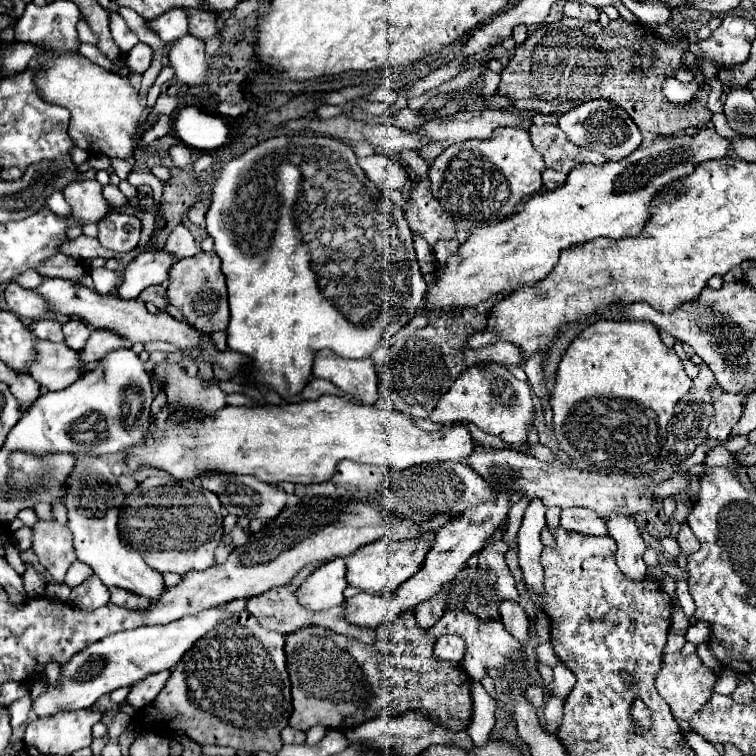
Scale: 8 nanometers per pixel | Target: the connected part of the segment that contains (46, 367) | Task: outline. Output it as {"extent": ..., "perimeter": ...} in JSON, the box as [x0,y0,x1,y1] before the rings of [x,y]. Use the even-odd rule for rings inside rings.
{"extent":[30,342,84,390],"perimeter":[[[36,342],[36,352],[40,352],[30,376],[48,390],[62,390],[84,376],[80,352],[72,350],[64,342]]]}

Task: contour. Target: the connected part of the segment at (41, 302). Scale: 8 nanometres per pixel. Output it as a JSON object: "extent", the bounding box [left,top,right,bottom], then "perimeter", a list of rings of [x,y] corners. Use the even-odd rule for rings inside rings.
{"extent":[4,284,48,318],"perimeter":[[[8,284],[4,298],[8,302],[8,306],[12,312],[22,318],[44,318],[48,312],[48,302],[44,298],[40,298],[38,292],[34,290],[26,290],[18,284]]]}

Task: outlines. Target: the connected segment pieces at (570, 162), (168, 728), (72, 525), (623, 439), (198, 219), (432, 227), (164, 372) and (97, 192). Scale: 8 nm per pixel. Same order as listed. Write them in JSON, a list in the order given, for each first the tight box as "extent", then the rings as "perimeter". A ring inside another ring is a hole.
[{"extent":[528,124,606,190],"perimeter":[[[556,124],[530,126],[528,132],[534,148],[542,154],[546,162],[546,170],[542,172],[544,188],[552,190],[564,184],[568,172],[578,164],[590,162],[594,166],[602,166],[606,162],[602,154],[572,144]]]},{"extent":[138,612,292,754],"perimeter":[[[250,612],[234,614],[228,624],[222,624],[220,632],[212,630],[202,636],[170,670],[170,678],[152,704],[142,710],[138,724],[140,730],[156,730],[166,736],[186,734],[200,746],[230,746],[246,752],[266,750],[276,754],[282,748],[280,730],[288,726],[292,714],[290,680],[284,666],[284,636],[258,624]]]},{"extent":[62,456,164,600],"perimeter":[[[76,456],[76,466],[62,486],[62,500],[68,510],[66,526],[74,536],[74,552],[76,558],[88,564],[106,586],[120,586],[130,592],[142,594],[148,600],[156,600],[156,596],[160,596],[160,592],[164,590],[160,572],[152,570],[136,550],[128,548],[120,540],[118,514],[124,498],[126,494],[120,490],[108,462],[104,462],[102,458]]]},{"extent":[550,320,692,472],"perimeter":[[[598,320],[582,330],[562,356],[556,374],[556,388],[550,404],[554,412],[554,434],[560,448],[576,462],[586,462],[604,472],[640,472],[640,466],[664,454],[668,422],[680,398],[686,396],[692,380],[650,322],[640,320]]]},{"extent":[188,202,208,226],"perimeter":[[[196,202],[196,204],[190,208],[188,218],[190,218],[192,224],[202,226],[202,224],[204,224],[204,216],[206,216],[206,212],[208,212],[208,206],[206,206],[204,202]]]},{"extent":[402,178,456,246],"perimeter":[[[426,178],[410,186],[408,200],[402,204],[402,212],[412,234],[422,236],[430,246],[440,240],[456,238],[456,224],[432,196],[430,182]]]},{"extent":[152,364,226,424],"perimeter":[[[156,364],[152,370],[152,376],[156,378],[156,382],[162,386],[166,398],[168,398],[168,406],[172,408],[172,414],[168,416],[168,422],[172,424],[180,424],[180,422],[204,422],[208,416],[216,414],[218,410],[226,408],[226,392],[218,386],[218,380],[202,380],[200,376],[188,376],[186,370],[180,364]]]},{"extent":[64,180,108,222],"perimeter":[[[78,180],[64,188],[64,198],[72,206],[72,216],[88,222],[100,222],[108,214],[102,186],[96,180]]]}]

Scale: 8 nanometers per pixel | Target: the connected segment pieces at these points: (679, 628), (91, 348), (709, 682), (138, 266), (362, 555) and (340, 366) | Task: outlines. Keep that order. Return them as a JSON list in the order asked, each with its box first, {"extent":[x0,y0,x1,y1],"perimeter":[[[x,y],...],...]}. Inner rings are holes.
[{"extent":[670,602,690,634],"perimeter":[[[676,602],[676,604],[674,604],[674,612],[672,612],[670,632],[674,632],[674,634],[686,634],[688,628],[690,628],[690,618],[684,614],[680,602]]]},{"extent":[84,330,128,362],"perimeter":[[[92,330],[88,344],[84,346],[84,362],[96,362],[100,358],[104,358],[108,352],[118,350],[118,348],[126,348],[128,340],[122,338],[120,334],[112,332],[112,330]]]},{"extent":[656,654,718,724],"perimeter":[[[666,654],[664,662],[662,662],[662,670],[656,676],[656,690],[658,694],[668,702],[668,706],[672,708],[672,714],[678,720],[684,720],[688,724],[692,724],[692,718],[708,704],[708,700],[712,698],[714,692],[714,684],[716,684],[718,676],[712,668],[704,666],[700,656],[694,654]]]},{"extent":[118,248,174,300],"perimeter":[[[152,248],[140,252],[124,272],[124,280],[118,286],[120,298],[132,300],[136,298],[144,288],[152,284],[164,284],[168,280],[168,272],[174,264],[174,254],[162,250],[162,248]]]},{"extent":[346,538,430,592],"perimeter":[[[426,538],[418,540],[378,540],[368,546],[358,548],[350,558],[346,558],[346,580],[350,586],[364,592],[396,592],[406,580],[410,580],[424,564],[424,558],[430,550],[430,542]]]},{"extent":[312,350,382,404],"perimeter":[[[324,350],[316,354],[312,376],[330,380],[336,388],[364,404],[376,404],[382,396],[380,380],[372,358],[350,360]]]}]

